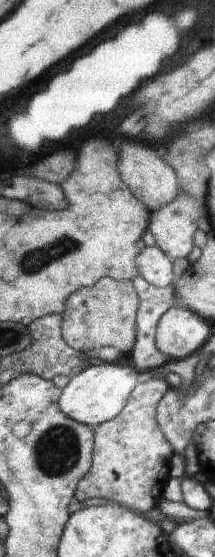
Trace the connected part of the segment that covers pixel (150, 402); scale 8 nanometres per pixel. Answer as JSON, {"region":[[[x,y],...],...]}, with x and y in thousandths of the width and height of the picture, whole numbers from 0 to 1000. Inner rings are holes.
{"region":[[[763,679],[665,684],[628,697],[586,734],[526,754],[433,767],[433,838],[381,856],[349,892],[367,901],[419,894],[493,896],[535,905],[605,908],[637,921],[712,914],[744,903],[758,860],[777,849],[767,817],[805,817],[809,803],[767,788],[730,759],[730,727],[791,691]]]}

